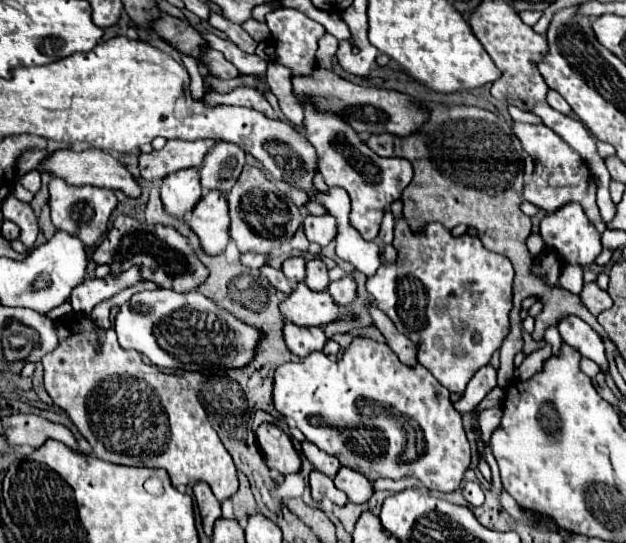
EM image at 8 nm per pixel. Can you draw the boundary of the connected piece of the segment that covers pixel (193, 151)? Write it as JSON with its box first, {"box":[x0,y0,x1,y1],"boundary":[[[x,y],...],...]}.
{"box":[139,140,215,182],"boundary":[[[167,140],[163,150],[139,156],[139,172],[145,182],[161,182],[167,174],[181,168],[201,168],[205,154],[215,146],[215,140]]]}

